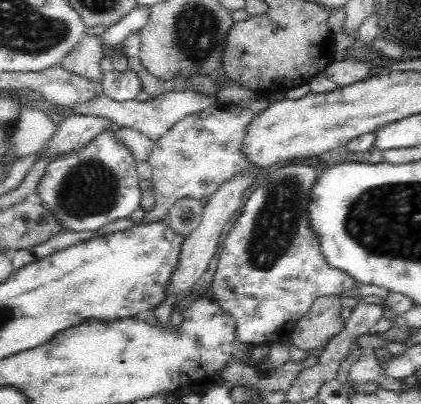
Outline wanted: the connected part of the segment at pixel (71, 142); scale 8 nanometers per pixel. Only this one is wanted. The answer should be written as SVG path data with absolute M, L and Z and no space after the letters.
M73 114L59 123L58 132L47 148L50 148L50 155L68 153L73 148L89 146L98 135L108 133L115 126L109 116Z

